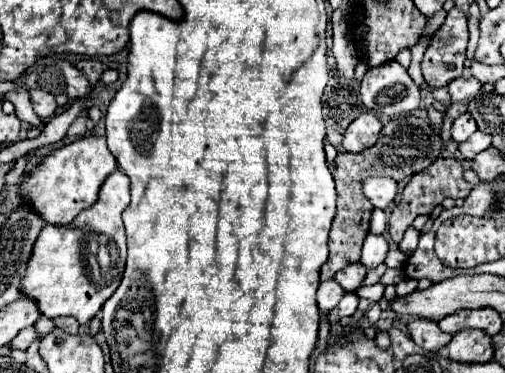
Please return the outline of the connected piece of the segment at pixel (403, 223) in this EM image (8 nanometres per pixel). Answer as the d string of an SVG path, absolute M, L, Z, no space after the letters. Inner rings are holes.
M436 159L428 169L424 169L422 173L416 173L414 177L410 177L410 181L406 183L406 187L402 191L400 203L394 207L394 211L390 215L388 233L390 233L392 241L400 243L404 231L412 225L412 221L422 213L432 213L446 197L452 197L452 199L468 197L474 185L468 183L462 173L464 173L464 167L462 167L460 161L456 161L456 159Z

